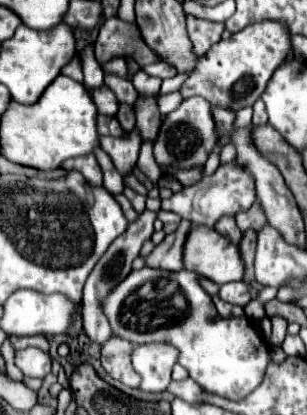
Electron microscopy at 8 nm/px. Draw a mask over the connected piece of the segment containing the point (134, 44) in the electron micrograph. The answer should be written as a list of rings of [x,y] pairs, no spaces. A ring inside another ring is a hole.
[[[118,16],[104,20],[104,24],[100,26],[100,34],[98,34],[94,52],[96,52],[98,62],[110,60],[112,56],[130,54],[142,68],[158,60],[156,52],[152,52],[152,48],[144,44],[140,30],[136,28],[136,22],[124,24],[122,20],[118,20]]]

